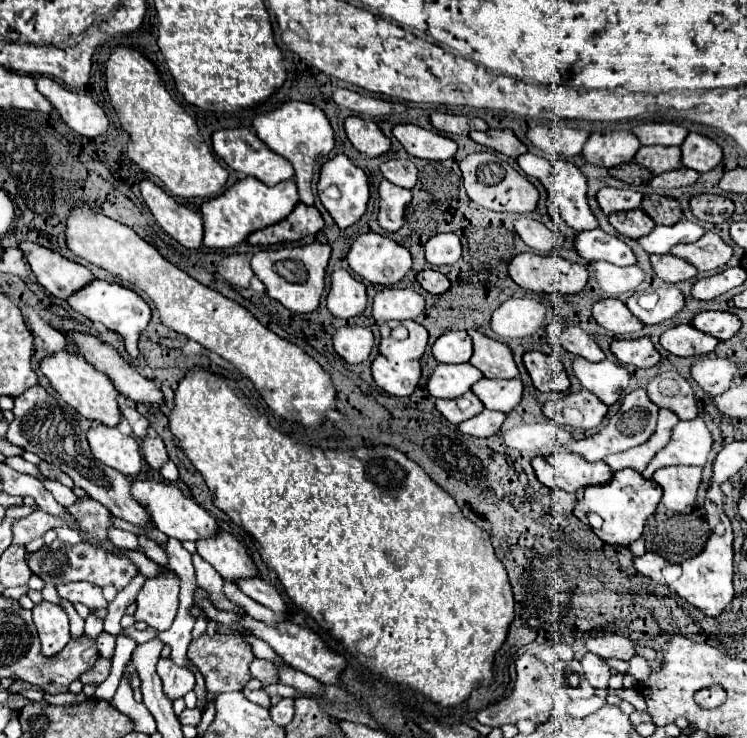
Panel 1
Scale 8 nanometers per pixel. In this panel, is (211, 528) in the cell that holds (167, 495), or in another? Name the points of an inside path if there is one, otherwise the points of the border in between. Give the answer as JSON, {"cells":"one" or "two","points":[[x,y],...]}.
{"cells":"one","points":[[184,515],[210,522]]}

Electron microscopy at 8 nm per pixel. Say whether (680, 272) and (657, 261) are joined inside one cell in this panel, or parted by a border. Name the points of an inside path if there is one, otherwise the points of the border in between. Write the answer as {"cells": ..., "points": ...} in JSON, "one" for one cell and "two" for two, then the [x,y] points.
{"cells":"one","points":[[669,269]]}

